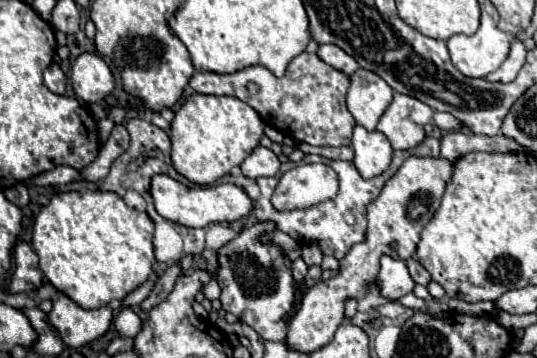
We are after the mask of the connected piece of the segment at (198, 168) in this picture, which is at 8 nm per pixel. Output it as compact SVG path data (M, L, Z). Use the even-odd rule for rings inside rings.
M194 92L176 112L172 126L170 126L170 140L172 140L172 162L176 170L186 176L190 182L196 182L200 186L210 186L222 176L230 172L230 168L240 166L242 160L260 144L260 138L264 136L264 122L260 114L248 106L246 102L234 98L234 96L206 96Z

